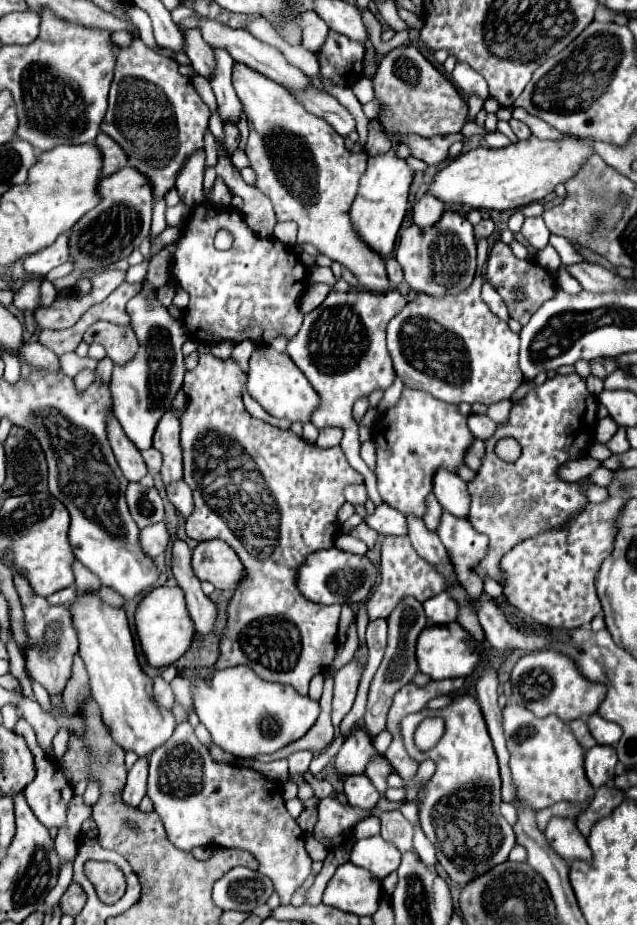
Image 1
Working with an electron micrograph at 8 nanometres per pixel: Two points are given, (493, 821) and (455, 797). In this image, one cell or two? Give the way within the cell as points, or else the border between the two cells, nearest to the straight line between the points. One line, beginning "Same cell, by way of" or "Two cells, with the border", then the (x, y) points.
Same cell, by way of (472, 806)

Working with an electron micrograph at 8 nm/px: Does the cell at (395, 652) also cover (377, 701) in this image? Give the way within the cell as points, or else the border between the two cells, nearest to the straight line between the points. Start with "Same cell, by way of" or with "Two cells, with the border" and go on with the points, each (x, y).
Same cell, by way of (376, 690)

